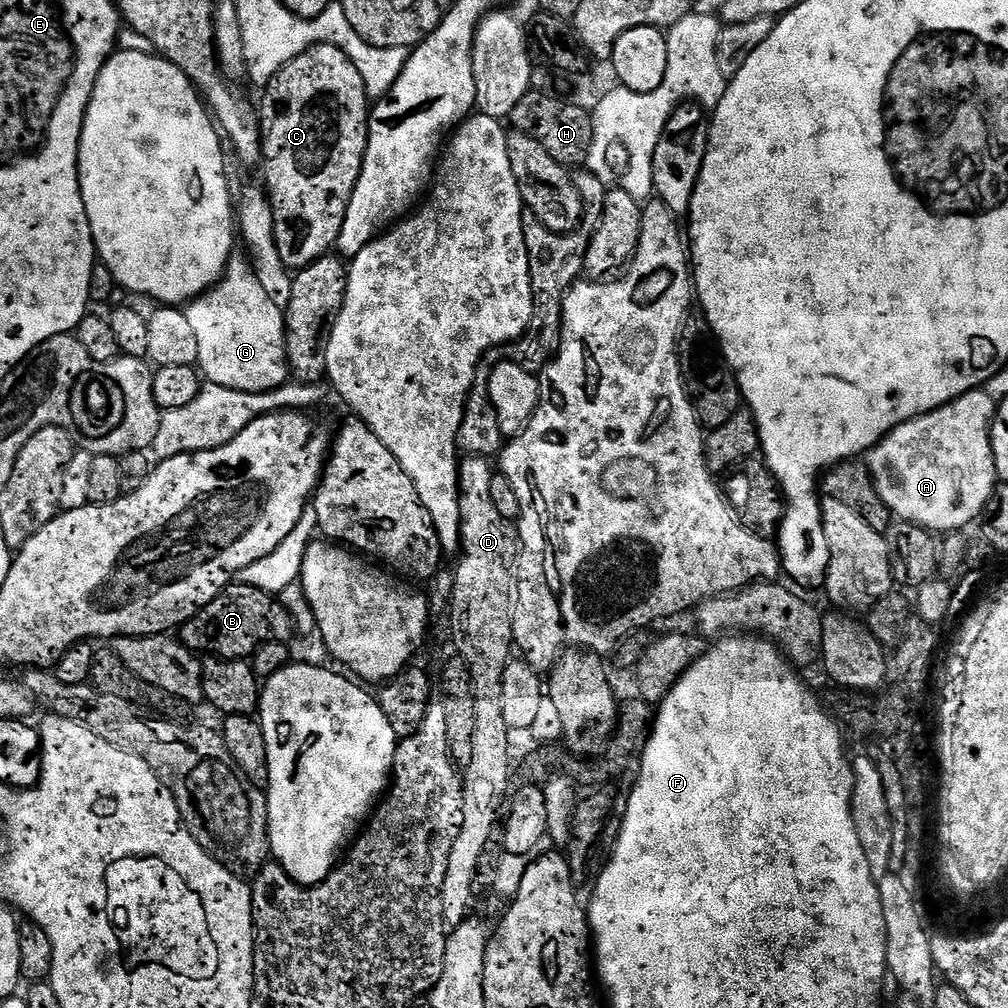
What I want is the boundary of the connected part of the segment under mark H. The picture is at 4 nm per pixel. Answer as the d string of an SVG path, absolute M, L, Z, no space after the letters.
M529 90L524 95L522 102L514 106L510 117L511 127L517 132L534 138L554 158L557 164L573 166L583 165L590 154L590 146L594 138L591 111L580 104L567 104L556 96L547 96L544 92Z

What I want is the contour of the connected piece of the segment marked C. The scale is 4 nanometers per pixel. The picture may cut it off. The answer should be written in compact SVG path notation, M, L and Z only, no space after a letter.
M315 44L312 48L307 48L298 58L294 58L284 69L275 76L271 82L263 89L264 97L258 100L258 111L260 114L260 138L262 141L262 169L264 168L264 180L268 201L272 206L273 230L276 235L278 254L281 255L282 262L289 270L299 270L310 266L320 256L331 253L336 248L336 240L340 236L340 231L346 218L346 210L350 206L350 198L356 189L358 178L362 174L364 165L364 155L368 145L368 118L370 115L370 101L366 94L366 86L362 82L362 74L358 74L358 66L338 46L333 44Z

